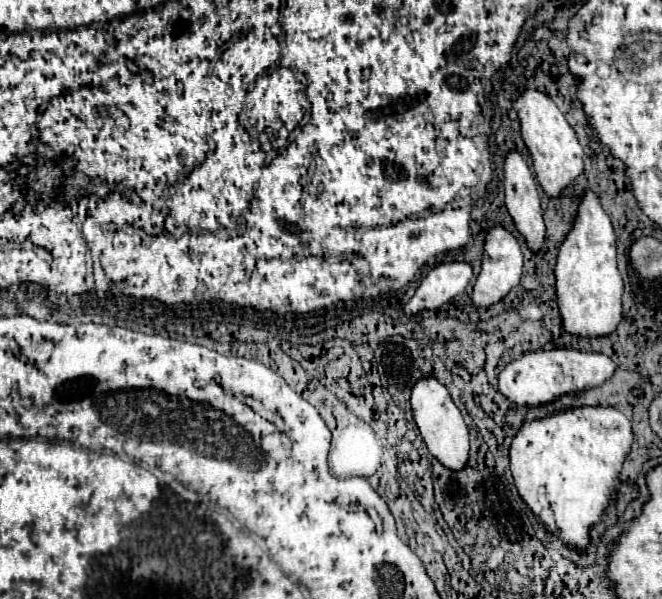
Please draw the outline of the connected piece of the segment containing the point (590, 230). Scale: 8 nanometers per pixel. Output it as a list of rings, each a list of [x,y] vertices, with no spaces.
[[[584,191],[572,229],[556,257],[556,295],[564,329],[582,337],[610,335],[622,319],[622,277],[616,267],[616,235],[610,217],[592,191]]]

